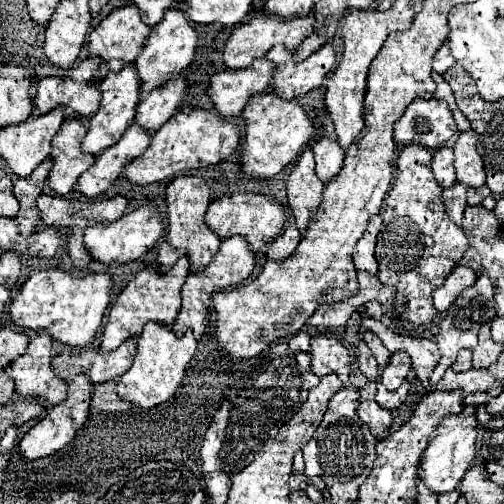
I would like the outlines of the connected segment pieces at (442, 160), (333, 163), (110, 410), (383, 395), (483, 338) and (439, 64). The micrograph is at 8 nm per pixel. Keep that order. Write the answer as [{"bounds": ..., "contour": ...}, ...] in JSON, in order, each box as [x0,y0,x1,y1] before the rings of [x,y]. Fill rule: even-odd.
[{"bounds":[433,146,455,190],"contour":[[[445,146],[435,150],[433,154],[433,174],[437,184],[445,190],[451,188],[455,182],[455,168],[453,168],[453,148]]]},{"bounds":[313,116,345,184],"contour":[[[319,116],[319,120],[323,126],[323,134],[313,144],[313,152],[315,152],[315,172],[317,172],[319,180],[325,184],[327,180],[333,180],[333,176],[337,176],[337,172],[341,170],[345,152],[341,150],[339,142],[337,142],[331,118]]]},{"bounds":[91,382,131,414],"contour":[[[115,382],[97,384],[93,398],[91,398],[91,414],[119,414],[123,410],[129,410],[131,406],[117,398],[115,394]]]},{"bounds":[375,382,409,410],"contour":[[[379,382],[377,384],[377,396],[375,396],[375,400],[377,400],[377,404],[381,404],[381,408],[391,410],[391,408],[399,408],[405,402],[407,394],[409,394],[409,384],[407,382],[403,382],[401,388],[397,388],[395,392],[381,388],[381,382]]]},{"bounds":[473,324,503,368],"contour":[[[483,324],[479,330],[479,344],[473,348],[473,368],[487,368],[489,364],[497,362],[503,346],[491,340],[489,324]]]},{"bounds":[433,44,455,74],"contour":[[[443,44],[443,48],[441,48],[441,50],[435,54],[435,58],[433,58],[433,70],[435,70],[437,74],[443,74],[443,72],[445,72],[449,66],[453,66],[453,64],[455,64],[455,60],[453,60],[447,44]]]}]

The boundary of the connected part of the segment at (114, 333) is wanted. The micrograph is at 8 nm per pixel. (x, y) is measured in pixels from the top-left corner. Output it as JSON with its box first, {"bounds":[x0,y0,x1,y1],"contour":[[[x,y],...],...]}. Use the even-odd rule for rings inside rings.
{"bounds":[101,256,189,352],"contour":[[[189,256],[179,258],[167,272],[159,272],[157,266],[147,266],[135,274],[135,278],[123,288],[123,292],[117,296],[113,306],[109,308],[107,324],[103,328],[103,338],[101,338],[101,352],[111,352],[115,350],[123,340],[131,336],[139,336],[143,326],[153,320],[161,324],[173,324],[177,318],[179,306],[181,306],[181,286],[189,274]]]}

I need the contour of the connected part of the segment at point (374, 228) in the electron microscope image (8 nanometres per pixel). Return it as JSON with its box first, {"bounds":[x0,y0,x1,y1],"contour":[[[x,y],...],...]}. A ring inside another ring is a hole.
{"bounds":[353,216,381,276],"contour":[[[373,216],[373,220],[369,220],[369,224],[367,224],[367,232],[355,244],[355,250],[353,250],[355,268],[373,272],[373,276],[377,274],[377,268],[379,268],[377,260],[375,260],[375,240],[377,240],[379,228],[381,228],[381,216]]]}

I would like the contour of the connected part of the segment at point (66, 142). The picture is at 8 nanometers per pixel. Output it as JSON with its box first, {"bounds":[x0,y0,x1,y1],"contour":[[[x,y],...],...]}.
{"bounds":[49,118,95,196],"contour":[[[67,118],[53,138],[53,170],[49,172],[49,188],[59,196],[71,192],[79,176],[95,162],[93,154],[81,152],[85,132],[87,128],[79,118]]]}

